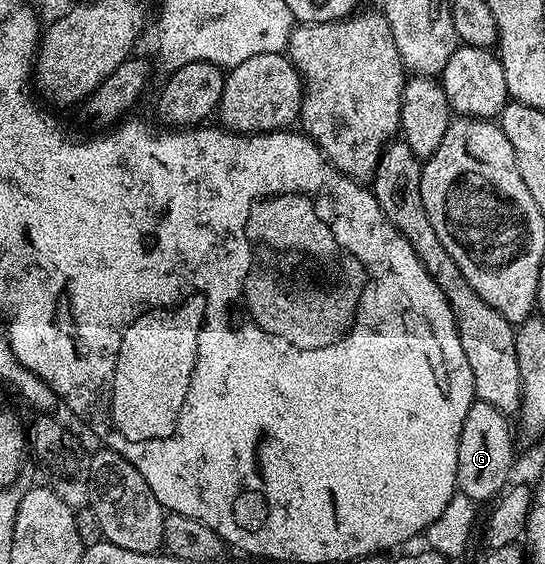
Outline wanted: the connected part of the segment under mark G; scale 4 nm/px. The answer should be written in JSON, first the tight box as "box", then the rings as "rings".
{"box":[457,400,515,503],"rings":[[[474,400],[473,406],[471,407],[471,411],[467,413],[467,419],[463,421],[463,431],[459,437],[459,463],[457,464],[457,488],[459,493],[463,496],[467,496],[470,500],[476,503],[482,503],[482,501],[486,501],[486,503],[492,502],[494,499],[501,496],[502,493],[505,492],[507,486],[510,484],[511,478],[509,476],[513,473],[513,437],[515,441],[515,433],[509,430],[509,421],[510,418],[506,416],[504,413],[500,413],[495,407],[491,407],[491,403],[487,403],[486,401]]]}

